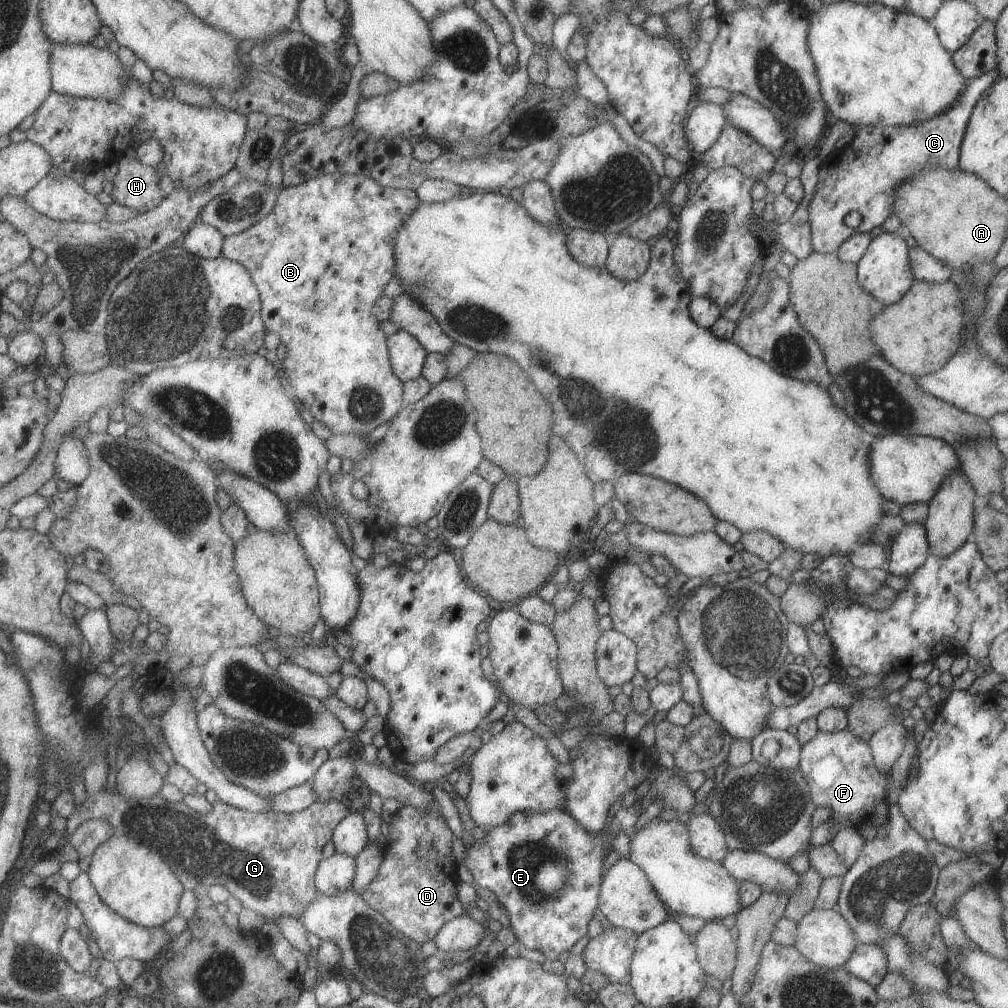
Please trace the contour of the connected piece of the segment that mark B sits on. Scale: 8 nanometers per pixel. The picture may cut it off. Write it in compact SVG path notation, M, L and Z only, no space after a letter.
M325 174L321 178L308 180L299 186L282 188L279 193L276 208L273 212L261 220L259 224L236 235L225 237L223 255L233 261L240 262L252 274L253 280L259 287L263 302L262 317L269 332L282 336L282 343L287 348L287 356L282 365L282 373L285 380L294 386L297 401L302 403L312 413L312 416L326 425L335 435L339 434L369 434L377 430L381 424L394 420L394 418L407 405L404 399L404 382L395 374L390 359L389 336L383 332L381 321L377 318L375 306L379 298L383 296L385 286L395 278L397 262L395 262L395 234L403 226L405 216L409 218L417 206L420 198L416 190L396 189L381 186L373 178L365 178L352 174Z

